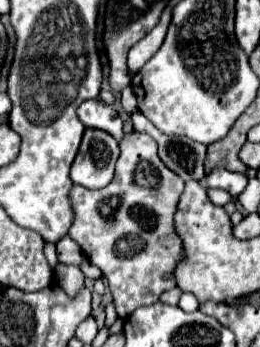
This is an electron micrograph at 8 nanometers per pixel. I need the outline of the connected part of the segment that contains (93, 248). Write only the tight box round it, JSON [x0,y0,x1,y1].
[69,131,185,319]

